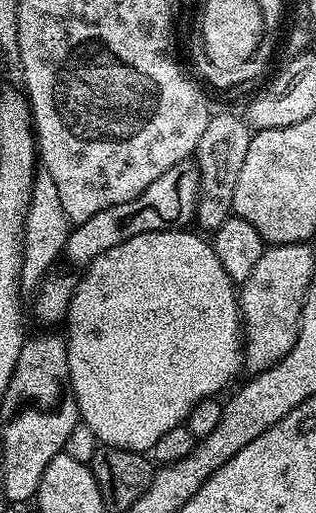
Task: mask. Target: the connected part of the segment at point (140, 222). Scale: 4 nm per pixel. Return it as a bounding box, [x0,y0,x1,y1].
[33,158,201,323]

